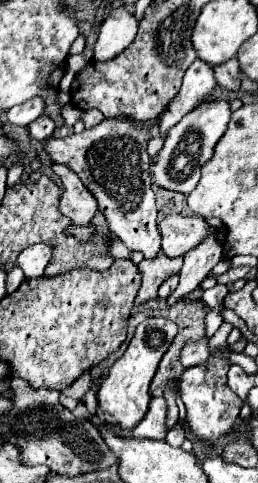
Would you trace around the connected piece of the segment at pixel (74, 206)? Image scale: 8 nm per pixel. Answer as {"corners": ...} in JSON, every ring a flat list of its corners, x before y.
{"corners":[[62,164,52,166,64,184,64,194,60,198,60,212,72,220,76,226,88,226,92,216,98,212,96,198,80,182,80,178]]}

